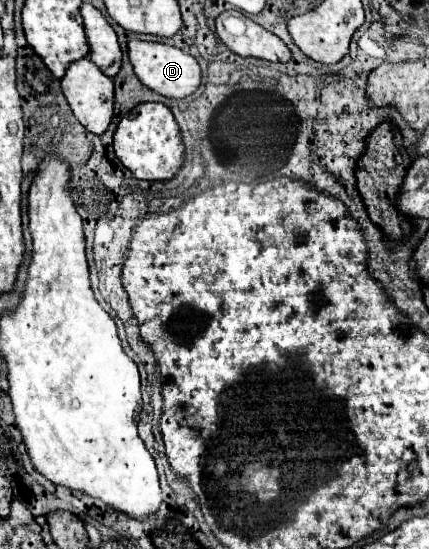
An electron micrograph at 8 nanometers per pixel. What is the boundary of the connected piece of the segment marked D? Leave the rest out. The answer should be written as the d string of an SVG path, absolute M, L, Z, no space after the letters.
M131 40L127 48L137 78L157 94L163 94L167 98L185 98L197 90L201 82L201 68L191 54L175 46L167 46L161 42L145 42L145 40Z

